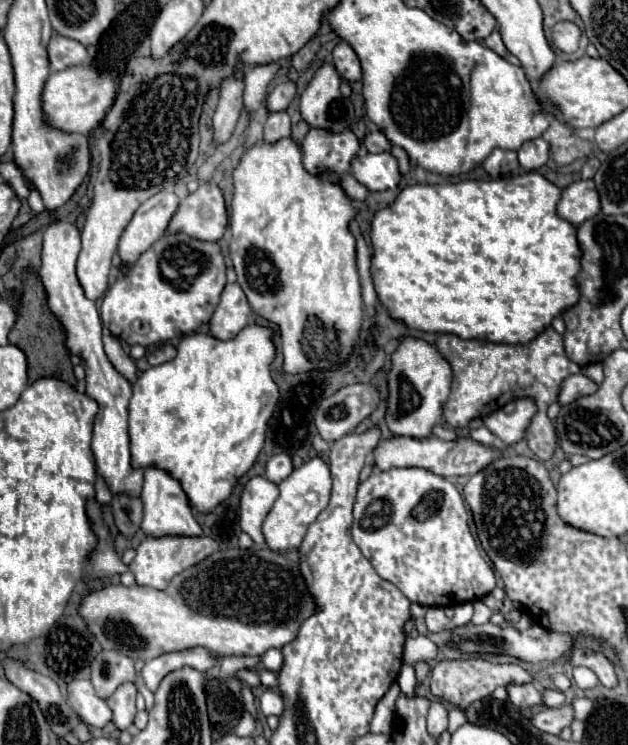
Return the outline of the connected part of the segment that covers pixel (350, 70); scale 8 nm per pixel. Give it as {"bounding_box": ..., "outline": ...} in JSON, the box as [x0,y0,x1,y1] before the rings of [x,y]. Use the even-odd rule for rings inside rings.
{"bounding_box":[333,43,361,83],"outline":[[[339,43],[333,49],[333,65],[339,71],[339,75],[353,83],[353,81],[361,81],[361,65],[359,65],[359,57],[357,53],[347,45],[347,43]]]}

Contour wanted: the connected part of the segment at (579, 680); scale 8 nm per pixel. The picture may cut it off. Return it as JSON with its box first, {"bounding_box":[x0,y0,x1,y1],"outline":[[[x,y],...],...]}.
{"bounding_box":[573,667,599,689],"outline":[[[575,667],[573,669],[573,681],[581,689],[593,689],[599,683],[597,675],[591,669],[587,669],[587,667]]]}

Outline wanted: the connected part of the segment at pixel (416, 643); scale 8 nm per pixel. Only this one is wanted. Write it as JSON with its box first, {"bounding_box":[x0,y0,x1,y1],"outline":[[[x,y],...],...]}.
{"bounding_box":[403,635,437,665],"outline":[[[419,635],[417,639],[407,639],[403,659],[405,663],[413,665],[415,661],[429,661],[431,657],[437,655],[437,645],[431,641],[425,641],[425,635]]]}

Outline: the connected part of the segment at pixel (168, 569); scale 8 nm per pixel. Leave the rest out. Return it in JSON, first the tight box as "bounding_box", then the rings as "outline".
{"bounding_box":[129,535,219,589],"outline":[[[163,535],[163,537],[145,537],[141,545],[137,547],[137,555],[129,565],[129,571],[133,571],[135,581],[145,587],[153,589],[165,589],[169,581],[179,575],[179,571],[185,571],[187,567],[193,567],[195,563],[203,561],[207,555],[219,551],[219,543],[213,537],[199,535],[199,537],[183,537],[183,535]]]}

